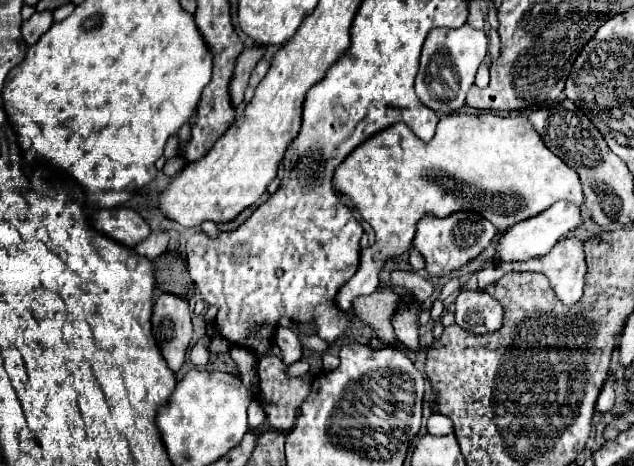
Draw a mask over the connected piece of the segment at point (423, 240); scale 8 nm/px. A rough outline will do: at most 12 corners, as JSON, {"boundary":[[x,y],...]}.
{"boundary":[[480,214],[422,218],[414,248],[446,276],[490,246]]}

